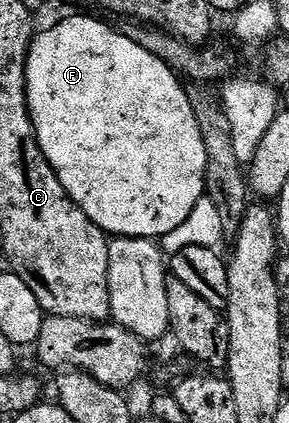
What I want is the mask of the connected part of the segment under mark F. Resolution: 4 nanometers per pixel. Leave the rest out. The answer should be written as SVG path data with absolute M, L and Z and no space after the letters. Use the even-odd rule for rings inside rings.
M65 18L54 24L50 30L36 35L29 45L29 54L25 57L25 95L29 101L29 115L35 128L35 136L43 156L51 164L55 176L63 184L67 196L87 212L100 230L106 235L119 238L148 238L159 240L167 232L175 232L187 216L191 216L191 208L199 204L205 193L205 169L207 168L207 148L203 148L203 136L199 132L199 124L195 120L195 112L191 108L189 91L183 85L182 79L173 73L173 69L163 60L151 56L147 48L139 48L135 40L123 36L120 29L108 26L97 18Z

